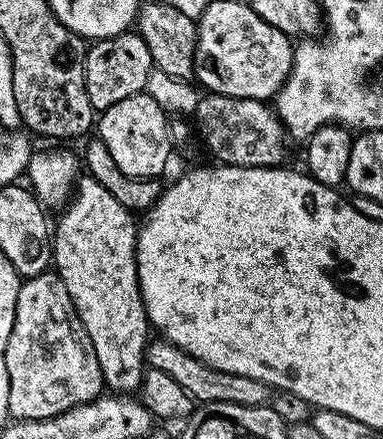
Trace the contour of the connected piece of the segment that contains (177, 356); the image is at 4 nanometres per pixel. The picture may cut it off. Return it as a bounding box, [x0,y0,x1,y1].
[145,337,273,407]

